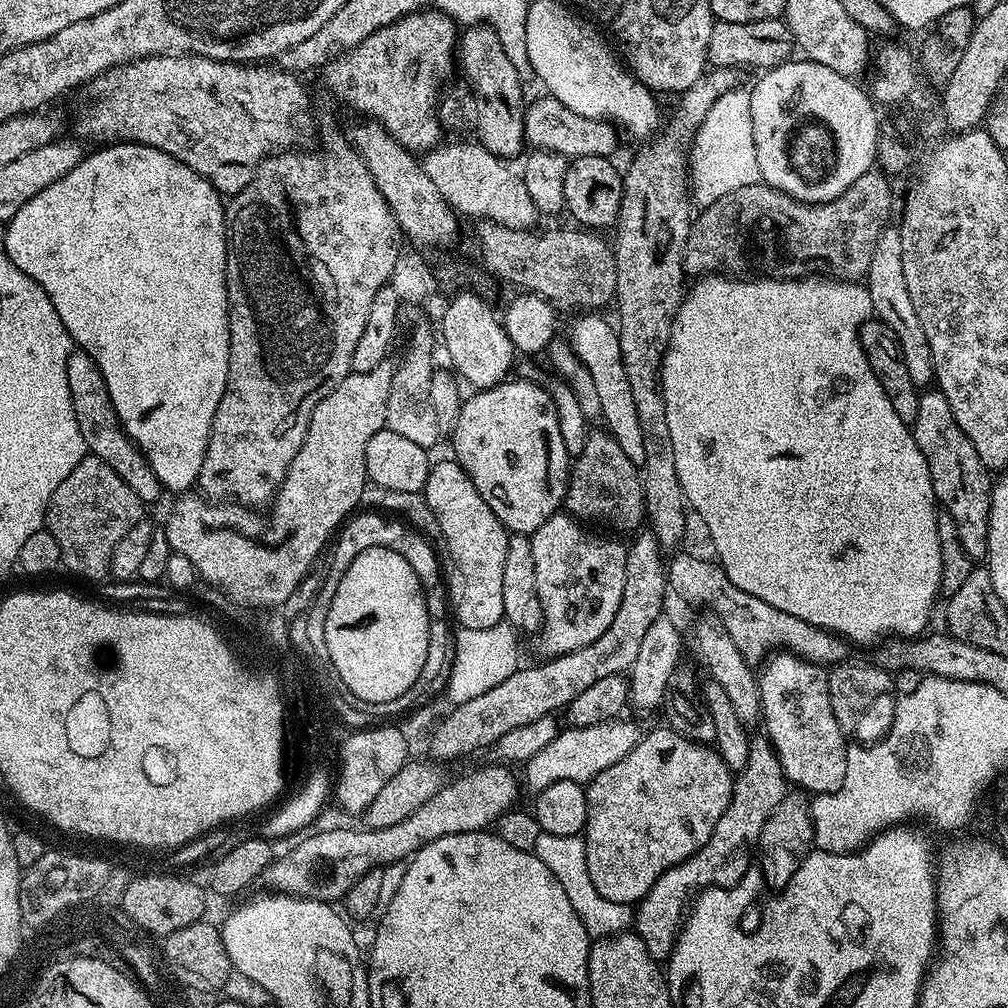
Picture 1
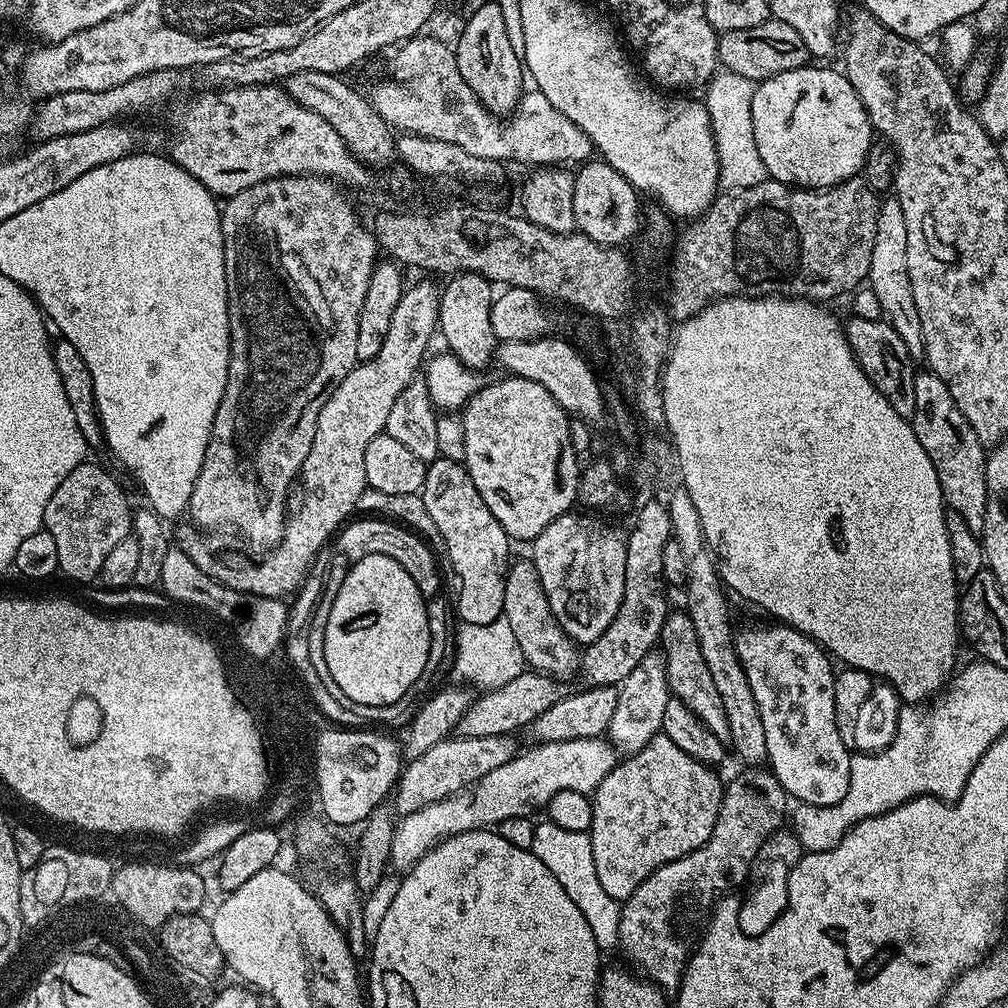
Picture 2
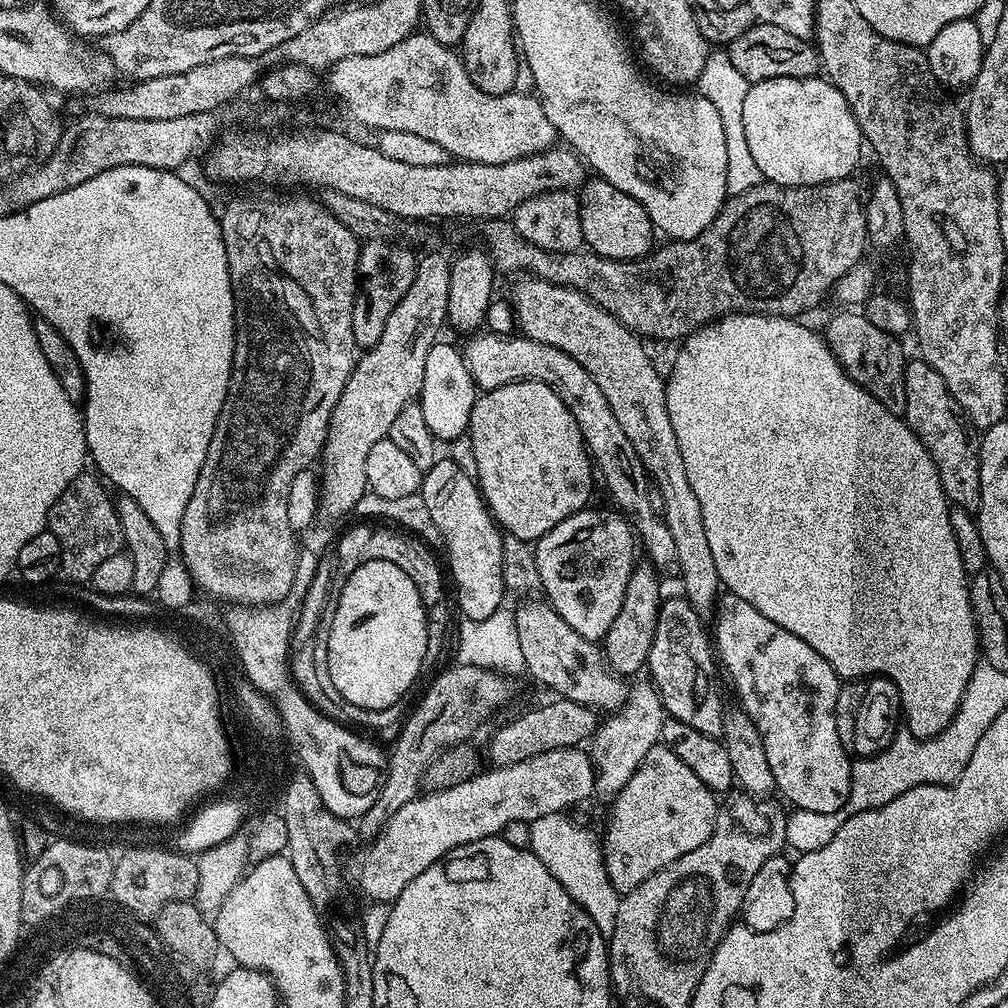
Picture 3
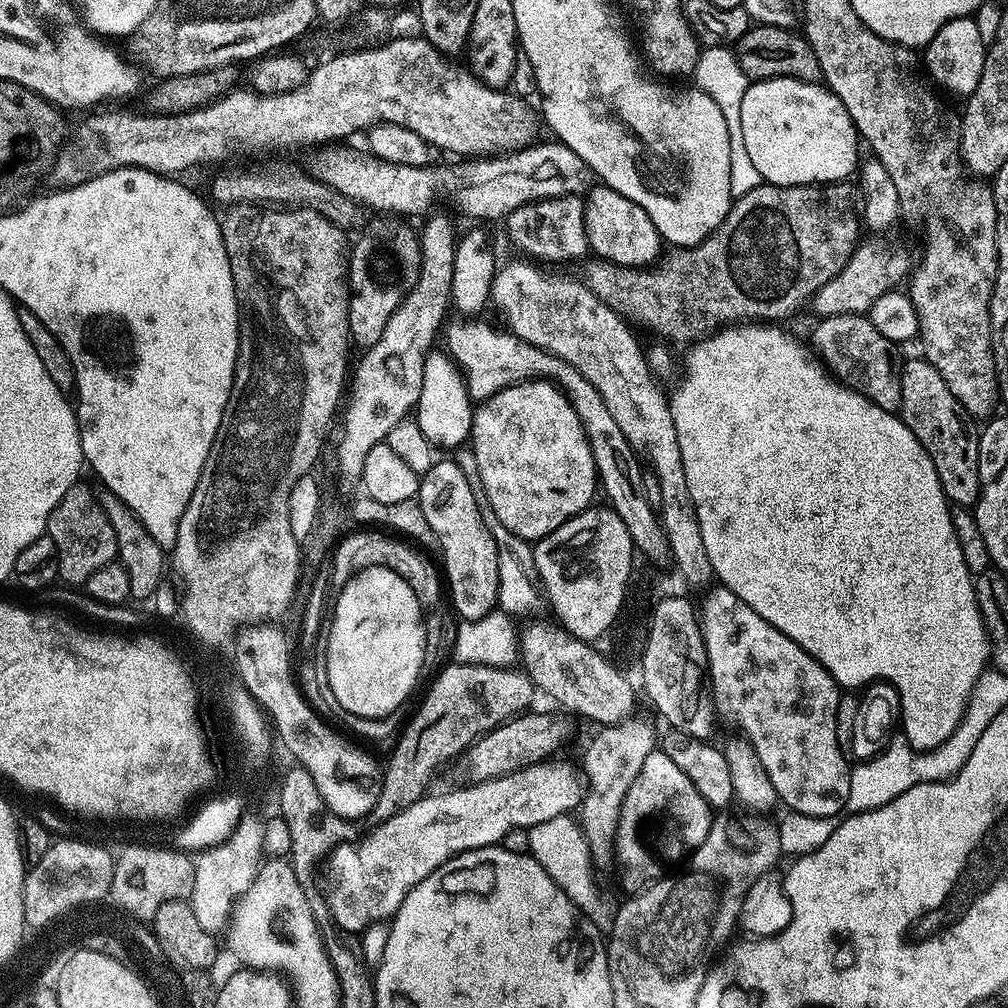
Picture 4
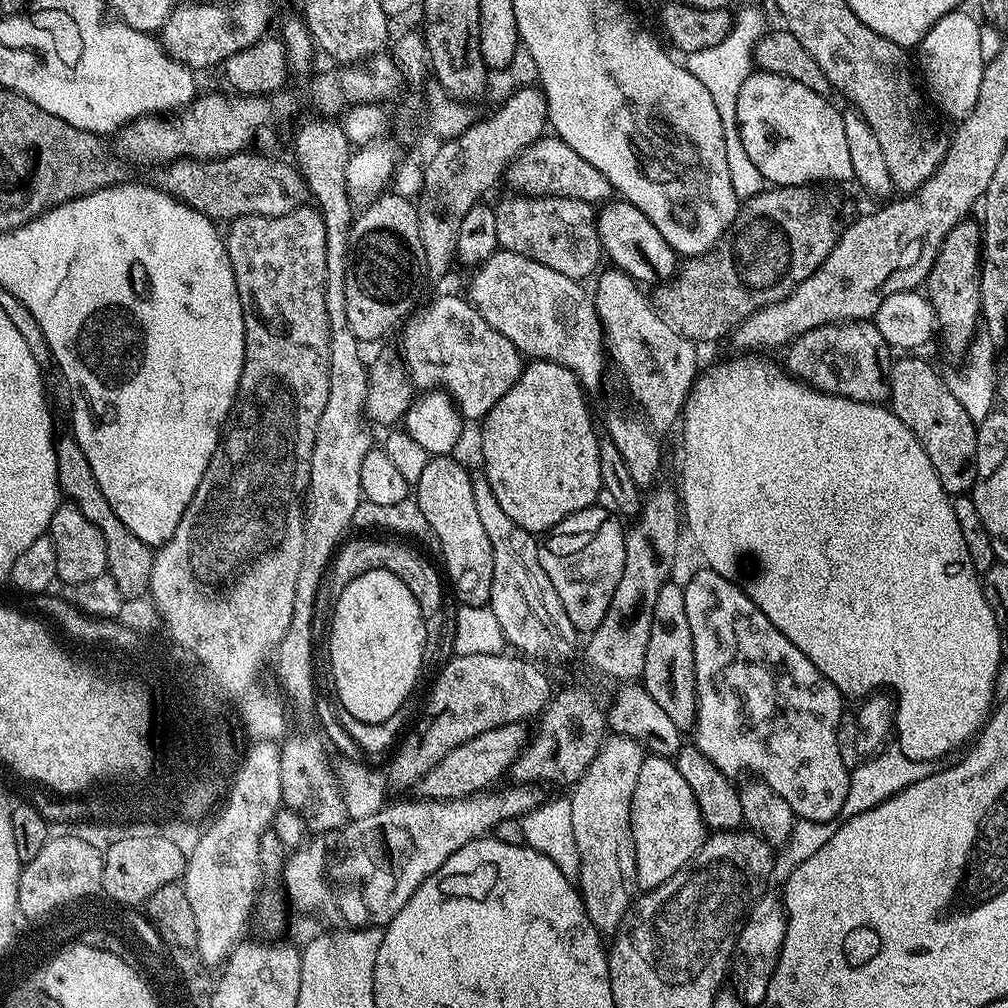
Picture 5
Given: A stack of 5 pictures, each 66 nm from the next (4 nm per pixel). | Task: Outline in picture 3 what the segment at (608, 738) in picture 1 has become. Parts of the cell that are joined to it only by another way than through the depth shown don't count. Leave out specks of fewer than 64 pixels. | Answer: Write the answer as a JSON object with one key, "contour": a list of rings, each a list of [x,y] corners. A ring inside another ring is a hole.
{"contour":[[[580,746],[555,748],[529,760],[489,769],[477,772],[466,782],[458,782],[458,786],[429,791],[429,796],[417,795],[394,814],[395,820],[404,820],[404,836],[416,836],[416,848],[424,848],[432,863],[445,859],[464,844],[501,835],[508,822],[526,823],[546,814],[572,810],[568,808],[596,791],[592,757]]]}

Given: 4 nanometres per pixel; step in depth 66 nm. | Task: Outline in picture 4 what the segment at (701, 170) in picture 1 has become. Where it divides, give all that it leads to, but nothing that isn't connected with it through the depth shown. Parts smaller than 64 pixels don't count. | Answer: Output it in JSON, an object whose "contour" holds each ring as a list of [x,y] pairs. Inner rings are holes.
{"contour":[[[731,47],[704,48],[701,51],[694,73],[695,87],[701,88],[714,98],[718,110],[722,110],[722,118],[726,118],[726,127],[730,136],[730,190],[733,197],[750,194],[762,183],[750,153],[746,151],[746,141],[742,138],[742,94],[746,94],[750,83],[742,70],[740,57]]]}

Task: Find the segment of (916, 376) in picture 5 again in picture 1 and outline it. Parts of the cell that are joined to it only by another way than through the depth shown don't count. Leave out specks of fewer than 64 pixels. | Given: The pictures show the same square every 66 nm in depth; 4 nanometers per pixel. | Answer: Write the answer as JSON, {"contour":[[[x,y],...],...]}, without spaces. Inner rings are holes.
{"contour":[[[939,390],[920,392],[918,418],[914,418],[910,427],[918,450],[922,450],[928,463],[937,505],[948,512],[950,518],[954,518],[962,550],[966,550],[973,562],[983,561],[988,555],[988,523],[992,501],[993,481],[989,469],[984,467],[982,458],[978,458],[974,442],[970,442],[970,438],[962,434],[962,426],[954,422],[950,402],[946,402]]]}

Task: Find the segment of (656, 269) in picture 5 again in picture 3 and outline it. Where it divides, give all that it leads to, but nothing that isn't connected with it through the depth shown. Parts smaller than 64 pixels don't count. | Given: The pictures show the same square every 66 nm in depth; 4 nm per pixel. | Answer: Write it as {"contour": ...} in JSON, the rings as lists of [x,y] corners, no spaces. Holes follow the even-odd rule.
{"contour":[[[601,178],[593,179],[585,179],[578,192],[584,244],[596,255],[611,260],[638,260],[647,257],[654,248],[654,225],[644,206],[610,182]]]}

